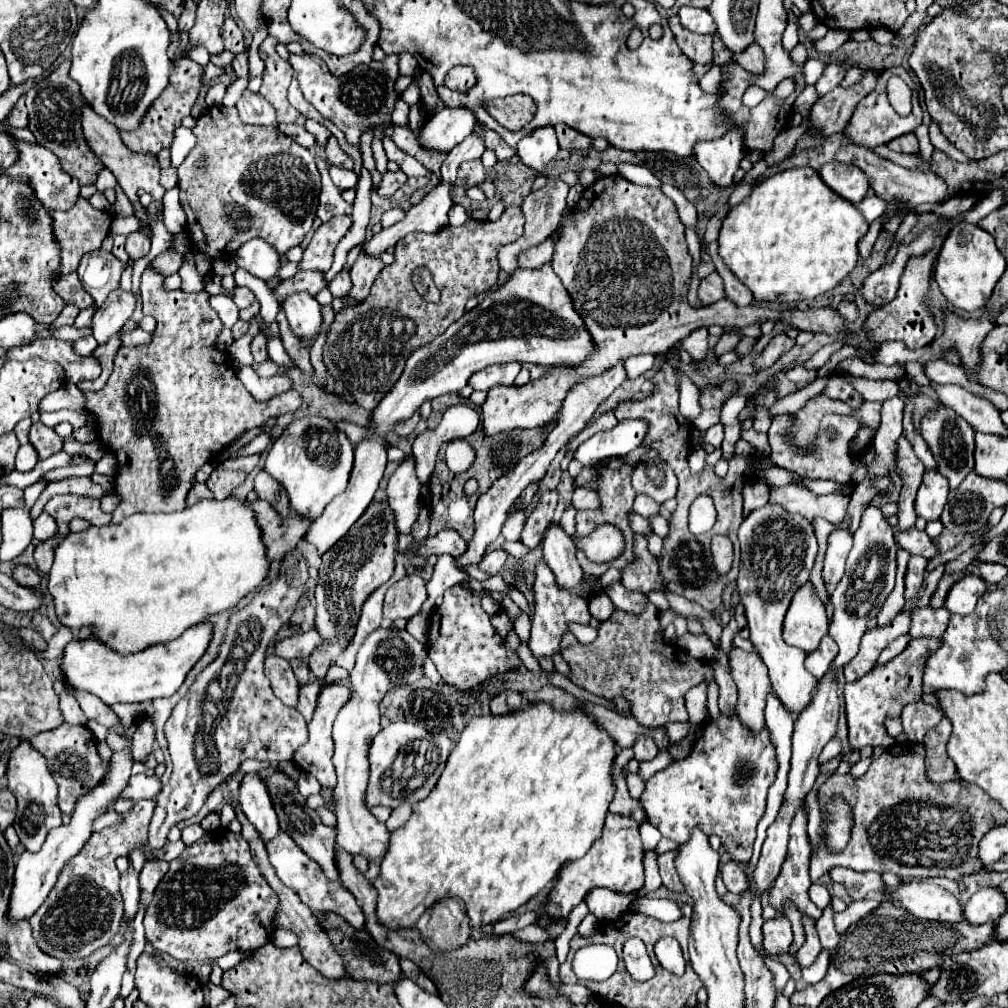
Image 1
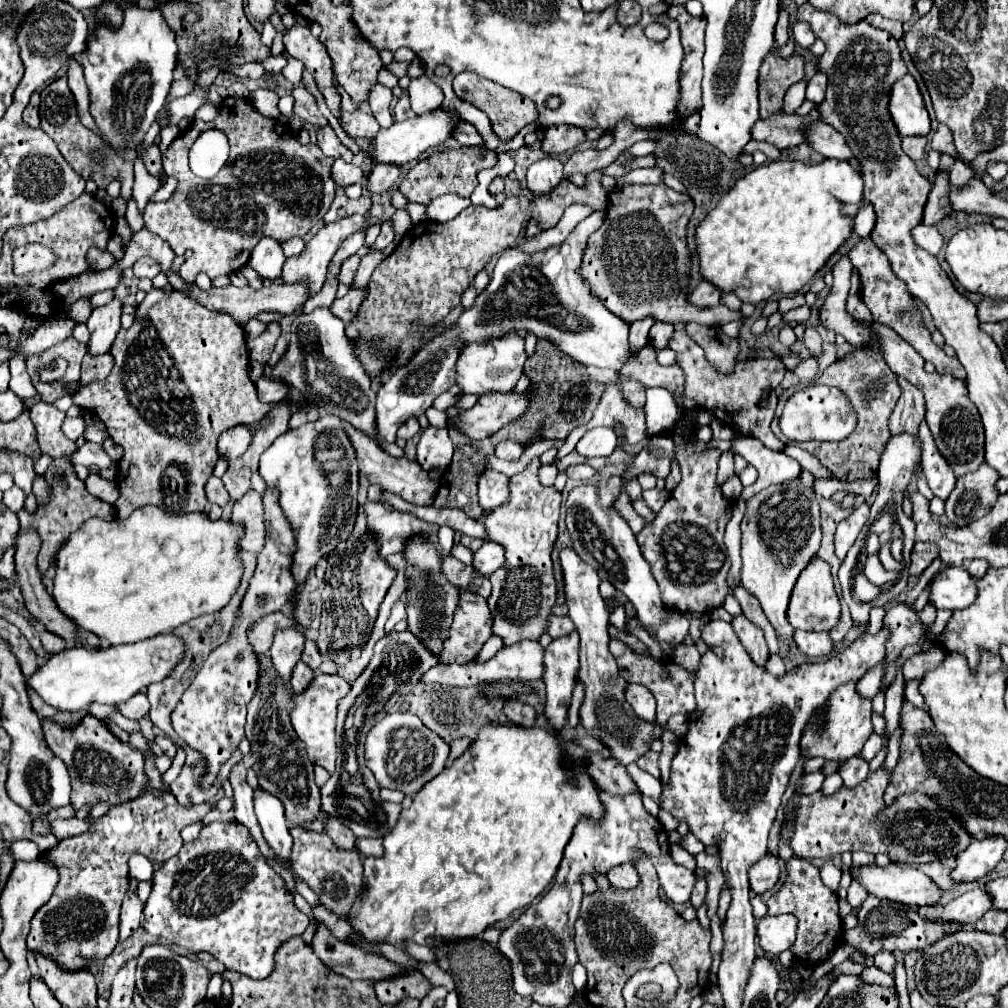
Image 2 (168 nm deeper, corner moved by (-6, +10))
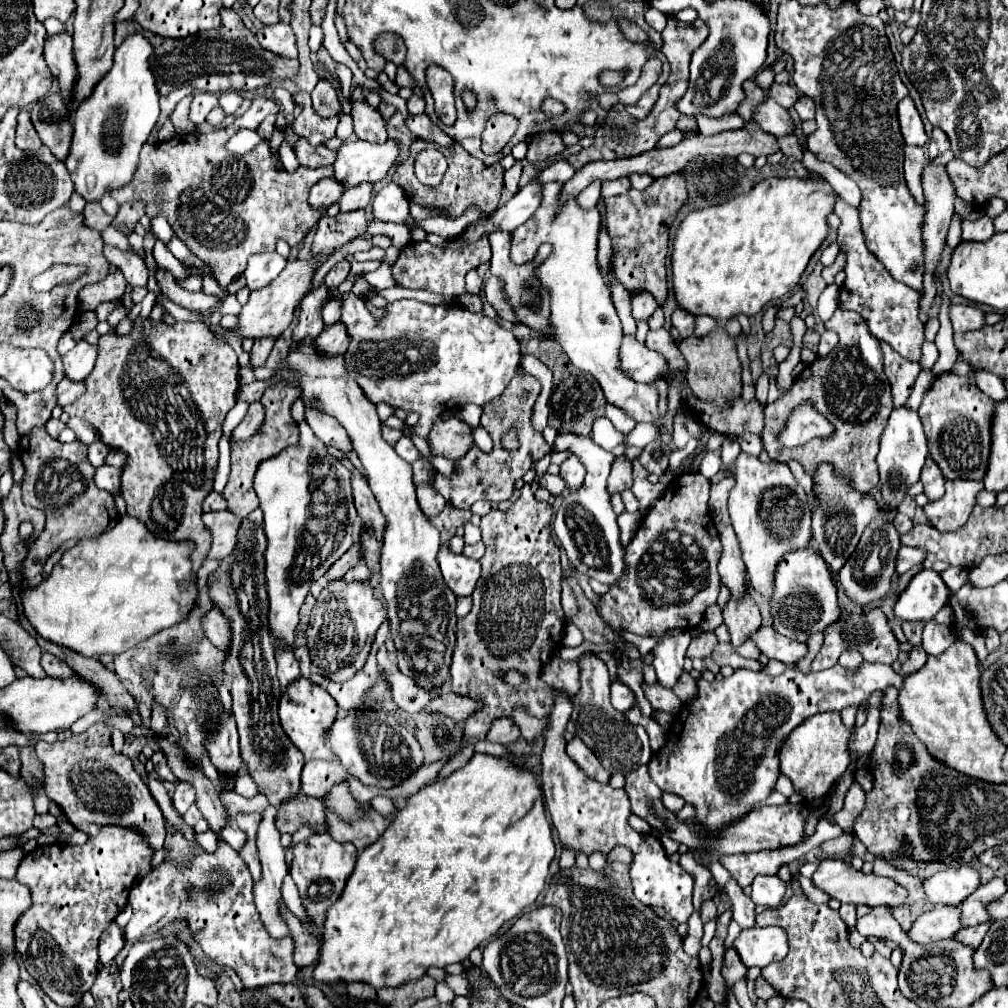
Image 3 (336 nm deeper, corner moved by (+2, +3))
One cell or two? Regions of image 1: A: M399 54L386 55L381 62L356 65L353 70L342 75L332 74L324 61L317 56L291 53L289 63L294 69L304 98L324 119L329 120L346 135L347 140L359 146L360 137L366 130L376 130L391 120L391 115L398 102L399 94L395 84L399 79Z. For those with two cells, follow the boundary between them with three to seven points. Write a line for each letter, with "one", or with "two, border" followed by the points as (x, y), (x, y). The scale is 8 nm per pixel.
A: one

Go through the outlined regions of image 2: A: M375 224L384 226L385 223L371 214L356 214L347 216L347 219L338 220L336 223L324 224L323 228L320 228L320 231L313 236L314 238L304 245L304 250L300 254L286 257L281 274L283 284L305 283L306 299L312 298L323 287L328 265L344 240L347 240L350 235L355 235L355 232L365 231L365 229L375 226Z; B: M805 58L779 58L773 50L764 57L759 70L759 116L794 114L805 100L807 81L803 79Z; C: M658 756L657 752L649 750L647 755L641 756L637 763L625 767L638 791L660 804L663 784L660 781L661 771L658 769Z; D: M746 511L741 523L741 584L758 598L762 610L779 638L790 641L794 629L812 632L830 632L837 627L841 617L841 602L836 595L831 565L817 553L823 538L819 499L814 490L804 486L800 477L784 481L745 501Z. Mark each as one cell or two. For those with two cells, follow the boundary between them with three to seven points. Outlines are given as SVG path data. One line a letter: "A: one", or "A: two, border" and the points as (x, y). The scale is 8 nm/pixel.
A: one
B: two, border (802, 79), (794, 83), (785, 92), (782, 99), (781, 112)
C: two, border (636, 765), (648, 772), (659, 779)
D: two, border (816, 555), (799, 572), (789, 595), (786, 616), (787, 621), (795, 628)

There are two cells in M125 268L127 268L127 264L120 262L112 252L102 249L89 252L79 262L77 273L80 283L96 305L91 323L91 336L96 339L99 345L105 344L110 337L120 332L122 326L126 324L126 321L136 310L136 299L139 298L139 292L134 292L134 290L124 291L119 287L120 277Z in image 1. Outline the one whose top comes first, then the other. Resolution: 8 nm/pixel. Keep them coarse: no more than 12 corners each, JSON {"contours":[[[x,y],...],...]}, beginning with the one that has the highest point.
{"contours":[[[106,250],[82,257],[82,287],[102,306],[124,264]],[[120,287],[96,307],[91,336],[99,345],[134,314],[139,292]]]}

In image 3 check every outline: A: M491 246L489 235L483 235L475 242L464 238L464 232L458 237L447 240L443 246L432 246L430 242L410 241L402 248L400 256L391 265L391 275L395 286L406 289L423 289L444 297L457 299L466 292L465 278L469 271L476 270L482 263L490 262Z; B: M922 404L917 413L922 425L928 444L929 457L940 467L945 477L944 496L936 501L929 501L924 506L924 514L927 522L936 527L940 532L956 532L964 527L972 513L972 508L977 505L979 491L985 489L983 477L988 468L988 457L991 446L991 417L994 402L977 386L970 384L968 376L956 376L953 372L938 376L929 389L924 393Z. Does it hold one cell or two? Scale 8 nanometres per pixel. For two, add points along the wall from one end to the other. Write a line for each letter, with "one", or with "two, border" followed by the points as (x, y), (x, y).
A: one
B: two, border (945, 480), (958, 477), (982, 480)

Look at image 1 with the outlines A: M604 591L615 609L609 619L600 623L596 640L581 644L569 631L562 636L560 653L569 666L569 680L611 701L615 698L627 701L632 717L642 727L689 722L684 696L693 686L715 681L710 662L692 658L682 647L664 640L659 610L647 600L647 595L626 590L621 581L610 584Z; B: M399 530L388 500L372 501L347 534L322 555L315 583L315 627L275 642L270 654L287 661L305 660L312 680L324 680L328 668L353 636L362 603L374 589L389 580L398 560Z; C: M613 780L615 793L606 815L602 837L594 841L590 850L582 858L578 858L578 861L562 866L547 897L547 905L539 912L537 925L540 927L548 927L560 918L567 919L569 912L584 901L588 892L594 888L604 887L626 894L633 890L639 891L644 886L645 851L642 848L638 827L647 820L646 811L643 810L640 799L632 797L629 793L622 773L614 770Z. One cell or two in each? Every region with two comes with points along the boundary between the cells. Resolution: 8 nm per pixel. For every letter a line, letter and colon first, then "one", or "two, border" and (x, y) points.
A: two, border (647, 600), (637, 612), (619, 608), (615, 609)
B: two, border (315, 627), (322, 638), (322, 642), (307, 661)
C: two, border (608, 811), (632, 817), (639, 824)

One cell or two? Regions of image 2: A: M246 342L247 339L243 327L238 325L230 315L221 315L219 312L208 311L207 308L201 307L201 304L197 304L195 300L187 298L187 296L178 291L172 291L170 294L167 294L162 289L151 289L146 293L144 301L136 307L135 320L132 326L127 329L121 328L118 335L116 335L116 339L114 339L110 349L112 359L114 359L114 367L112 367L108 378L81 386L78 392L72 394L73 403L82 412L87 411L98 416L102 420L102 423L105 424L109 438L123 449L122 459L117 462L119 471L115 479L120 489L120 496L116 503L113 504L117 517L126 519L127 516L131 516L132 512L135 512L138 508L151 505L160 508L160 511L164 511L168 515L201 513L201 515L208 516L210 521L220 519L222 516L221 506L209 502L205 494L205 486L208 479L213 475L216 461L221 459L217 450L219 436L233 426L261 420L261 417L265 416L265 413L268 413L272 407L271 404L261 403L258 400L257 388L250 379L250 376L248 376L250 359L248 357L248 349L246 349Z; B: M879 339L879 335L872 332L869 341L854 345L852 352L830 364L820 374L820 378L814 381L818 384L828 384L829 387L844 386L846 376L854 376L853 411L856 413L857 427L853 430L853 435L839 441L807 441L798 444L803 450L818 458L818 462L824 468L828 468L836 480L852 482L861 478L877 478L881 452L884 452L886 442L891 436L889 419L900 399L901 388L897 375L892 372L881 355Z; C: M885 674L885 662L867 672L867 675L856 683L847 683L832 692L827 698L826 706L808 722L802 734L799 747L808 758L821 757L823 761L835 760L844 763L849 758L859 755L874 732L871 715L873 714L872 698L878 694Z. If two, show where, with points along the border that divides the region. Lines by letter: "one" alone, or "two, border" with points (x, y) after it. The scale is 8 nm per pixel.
A: one
B: one
C: two, border (855, 683), (855, 692), (870, 701)

